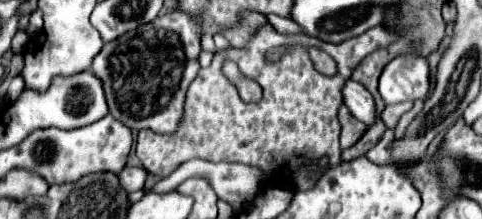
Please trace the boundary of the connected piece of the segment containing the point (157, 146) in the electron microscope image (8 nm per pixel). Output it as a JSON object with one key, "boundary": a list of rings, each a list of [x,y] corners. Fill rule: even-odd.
{"boundary":[[[267,24],[245,48],[229,48],[217,52],[211,66],[199,70],[197,78],[187,90],[185,116],[179,130],[175,134],[155,134],[153,130],[141,130],[137,138],[137,156],[143,168],[149,174],[157,176],[169,176],[191,158],[203,158],[209,162],[241,162],[259,166],[269,172],[269,180],[277,180],[281,168],[285,184],[289,184],[291,176],[301,166],[315,164],[315,160],[321,156],[329,156],[329,166],[337,166],[341,162],[341,126],[337,120],[337,110],[343,102],[341,88],[345,80],[351,78],[357,62],[361,62],[377,48],[389,46],[393,40],[397,40],[397,34],[387,26],[375,26],[361,36],[331,44],[307,34],[283,36]],[[279,46],[287,48],[285,54],[279,60],[269,62],[267,52]],[[311,46],[321,48],[333,56],[339,68],[339,74],[335,78],[327,78],[313,68],[307,52]],[[225,60],[237,62],[239,70],[247,78],[253,78],[261,84],[263,98],[259,102],[249,104],[237,96],[237,88],[219,70],[221,62]]]}

